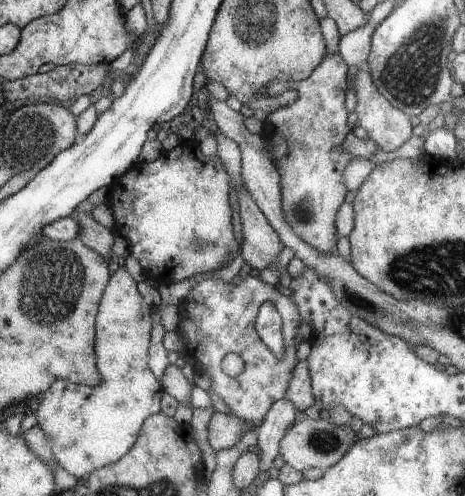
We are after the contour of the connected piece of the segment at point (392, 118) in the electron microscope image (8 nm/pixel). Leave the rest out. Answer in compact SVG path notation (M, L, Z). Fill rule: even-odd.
M360 64L355 74L355 114L357 116L356 125L361 127L366 133L368 140L373 140L381 151L391 153L403 145L403 142L411 135L410 118L407 117L401 109L394 104L385 101L377 88L373 86L373 78L364 64Z

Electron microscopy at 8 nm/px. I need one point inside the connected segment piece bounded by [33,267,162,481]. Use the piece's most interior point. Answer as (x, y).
(87, 427)

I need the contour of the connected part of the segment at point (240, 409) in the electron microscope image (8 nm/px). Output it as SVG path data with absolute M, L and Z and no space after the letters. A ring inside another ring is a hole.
M212 274L195 284L176 304L179 316L176 330L183 336L184 353L192 360L194 369L200 373L205 372L210 377L210 386L206 391L209 397L215 394L233 416L258 427L263 424L269 406L283 399L289 386L291 372L297 364L297 345L293 340L299 333L301 318L297 314L297 306L280 287L267 284L257 276L247 274L244 277L241 279L237 274L230 282L225 283ZM264 302L271 302L281 317L285 347L283 358L275 358L255 331L258 310ZM229 353L238 355L243 362L241 373L235 377L228 376L221 369L221 361Z

